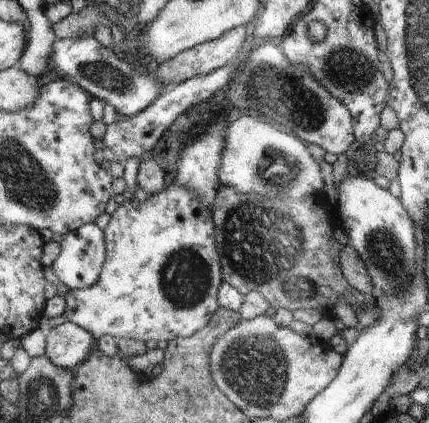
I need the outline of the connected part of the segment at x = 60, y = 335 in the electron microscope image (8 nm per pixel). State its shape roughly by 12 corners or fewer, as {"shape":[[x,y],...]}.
{"shape":[[68,321],[46,332],[45,355],[73,370],[95,343]]}

